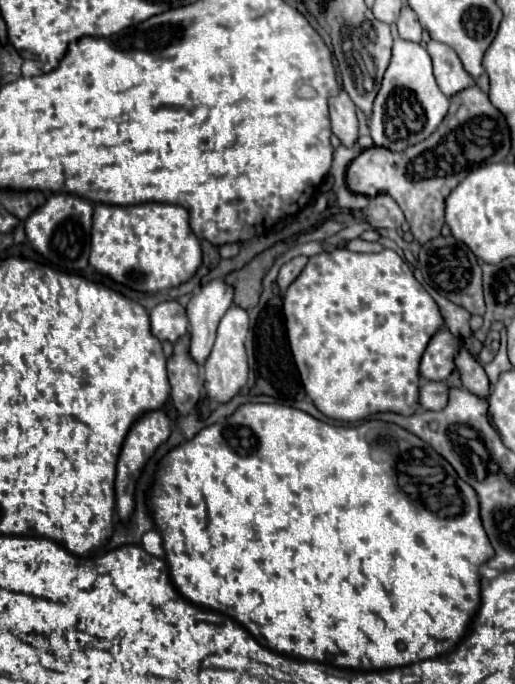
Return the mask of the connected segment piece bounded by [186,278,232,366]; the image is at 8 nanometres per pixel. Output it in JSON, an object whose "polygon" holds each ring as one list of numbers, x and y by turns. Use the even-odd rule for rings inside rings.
{"polygon":[[220,278,204,284,200,292,196,292,190,298,186,306,190,320,188,354,198,366,202,366,202,362,206,362,206,358,210,356,218,322,222,320,222,316,230,306,232,306,232,286,228,286]]}

